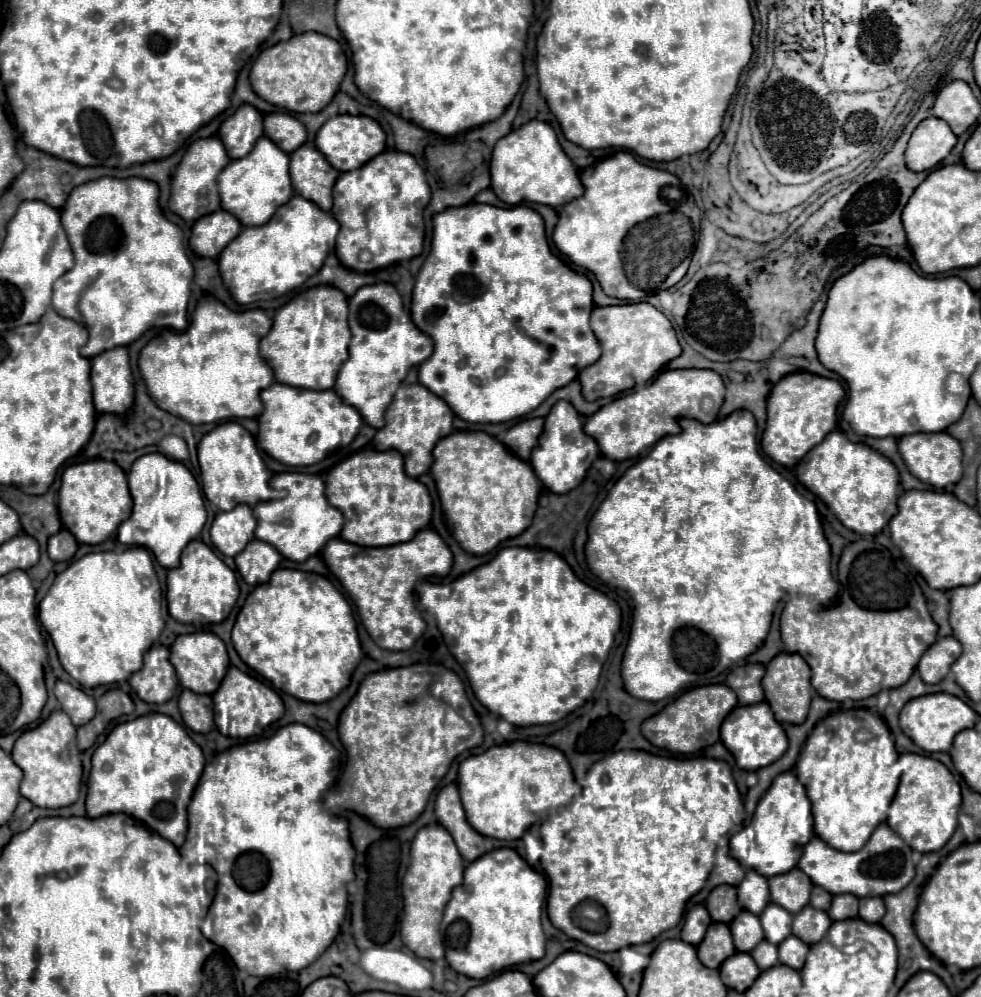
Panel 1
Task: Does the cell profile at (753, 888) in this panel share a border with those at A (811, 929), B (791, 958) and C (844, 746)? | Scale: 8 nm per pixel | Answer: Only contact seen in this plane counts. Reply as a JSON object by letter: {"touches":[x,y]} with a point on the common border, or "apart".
{"A":"apart","B":"apart","C":"apart"}

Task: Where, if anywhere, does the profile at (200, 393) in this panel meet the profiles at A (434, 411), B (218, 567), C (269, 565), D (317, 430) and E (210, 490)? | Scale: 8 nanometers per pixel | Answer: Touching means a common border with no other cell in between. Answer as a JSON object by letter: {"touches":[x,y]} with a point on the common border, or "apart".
{"A":"apart","B":"apart","C":"apart","D":{"touches":[260,399]},"E":{"touches":[225,420]}}

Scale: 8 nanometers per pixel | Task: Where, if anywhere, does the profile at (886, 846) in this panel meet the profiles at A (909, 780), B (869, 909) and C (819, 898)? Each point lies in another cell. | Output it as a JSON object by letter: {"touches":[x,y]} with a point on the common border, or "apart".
{"A":{"touches":[901,838]},"B":{"touches":[871,895]},"C":{"touches":[824,889]}}

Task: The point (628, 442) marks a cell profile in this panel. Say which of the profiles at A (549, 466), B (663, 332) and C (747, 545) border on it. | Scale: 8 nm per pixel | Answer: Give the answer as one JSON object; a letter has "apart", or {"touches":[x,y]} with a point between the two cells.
{"A":{"touches":[592,437]},"B":{"touches":[649,381]},"C":{"touches":[677,430]}}

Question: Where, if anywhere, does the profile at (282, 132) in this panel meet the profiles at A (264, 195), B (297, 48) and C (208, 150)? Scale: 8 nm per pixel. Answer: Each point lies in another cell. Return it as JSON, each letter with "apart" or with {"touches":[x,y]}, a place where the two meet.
{"A":{"touches":[276,144]},"B":{"touches":[290,112]},"C":"apart"}

